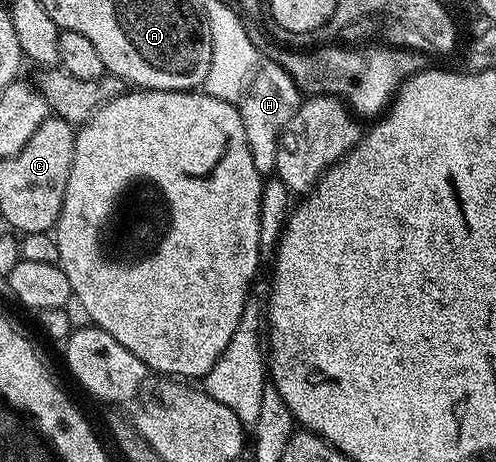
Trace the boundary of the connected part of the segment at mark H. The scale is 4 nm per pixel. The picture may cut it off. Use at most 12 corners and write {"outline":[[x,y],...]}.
{"outline":[[274,62],[238,106],[253,167],[274,173],[279,135],[301,92]]}

